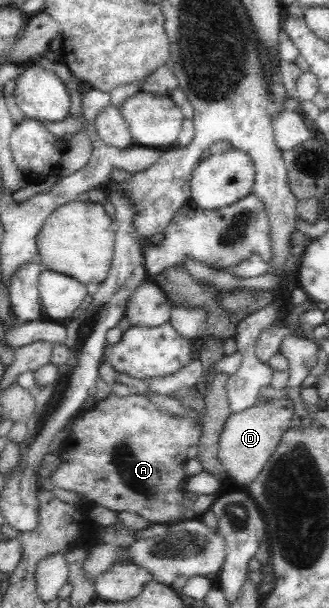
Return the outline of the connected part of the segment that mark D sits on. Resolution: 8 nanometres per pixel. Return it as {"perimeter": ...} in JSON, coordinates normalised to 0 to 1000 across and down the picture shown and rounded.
{"perimeter":[[[878,655],[824,656],[796,669],[772,666],[742,676],[702,679],[675,707],[660,745],[696,788],[739,799],[766,794],[815,762],[869,707],[881,706],[894,681],[894,664]]]}

